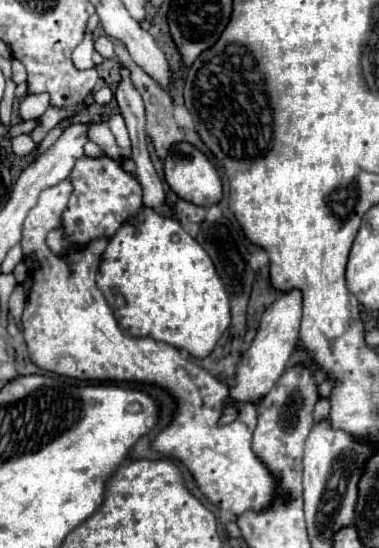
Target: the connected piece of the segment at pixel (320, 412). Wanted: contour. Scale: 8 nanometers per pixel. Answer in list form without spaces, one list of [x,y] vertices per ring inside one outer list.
[[[318,399],[316,403],[316,409],[314,409],[314,423],[320,423],[328,417],[330,413],[330,401],[328,399]]]

